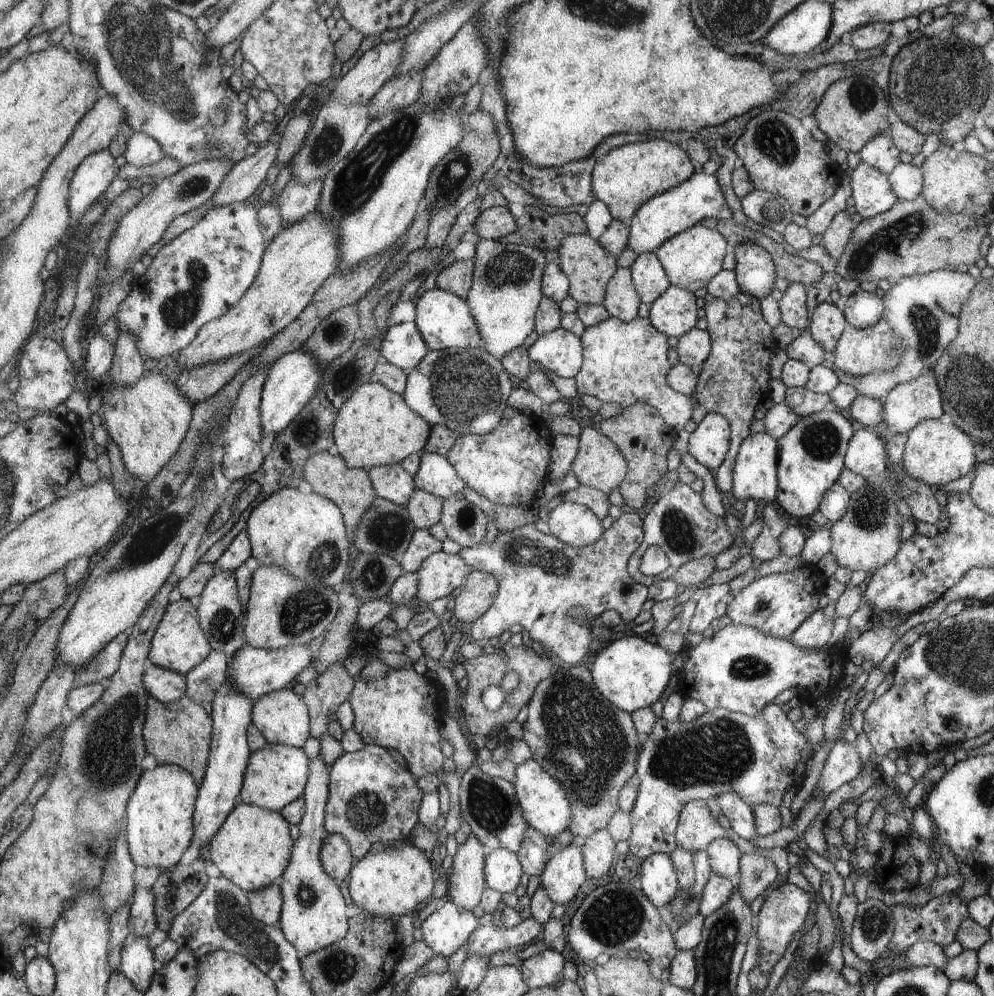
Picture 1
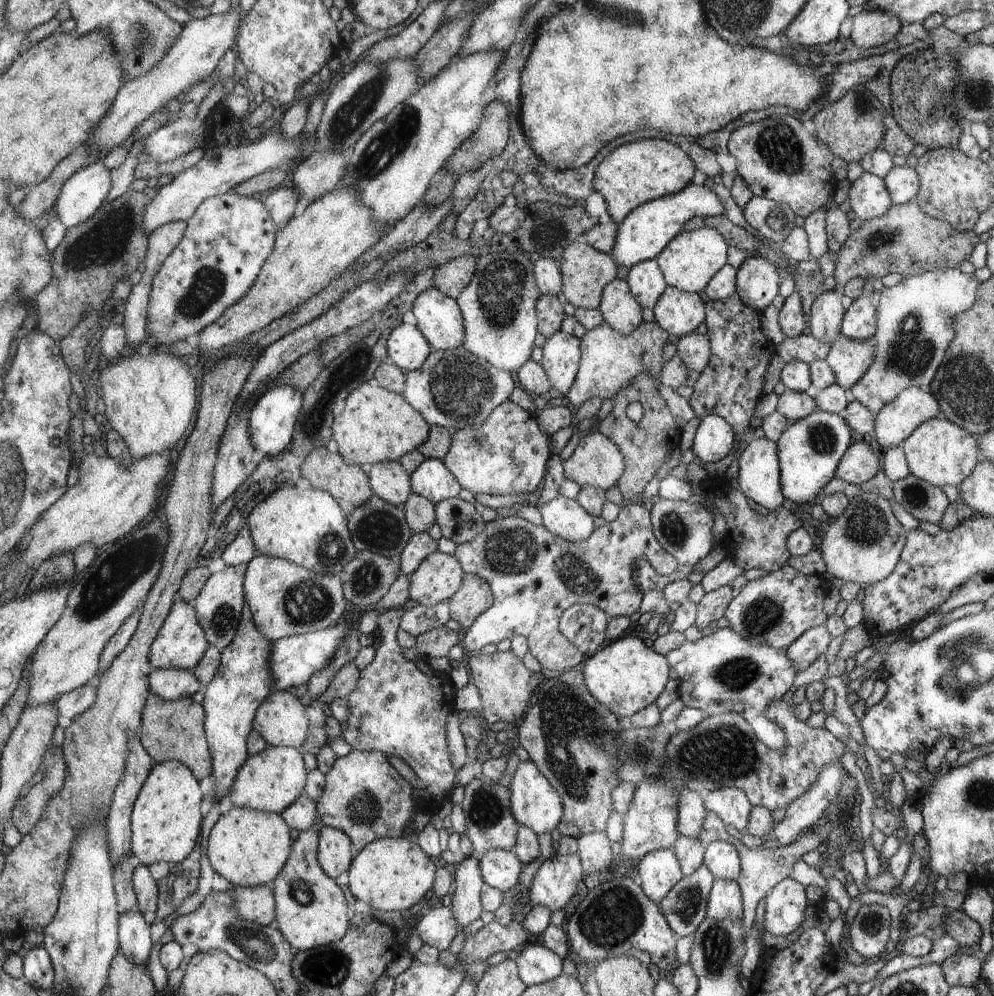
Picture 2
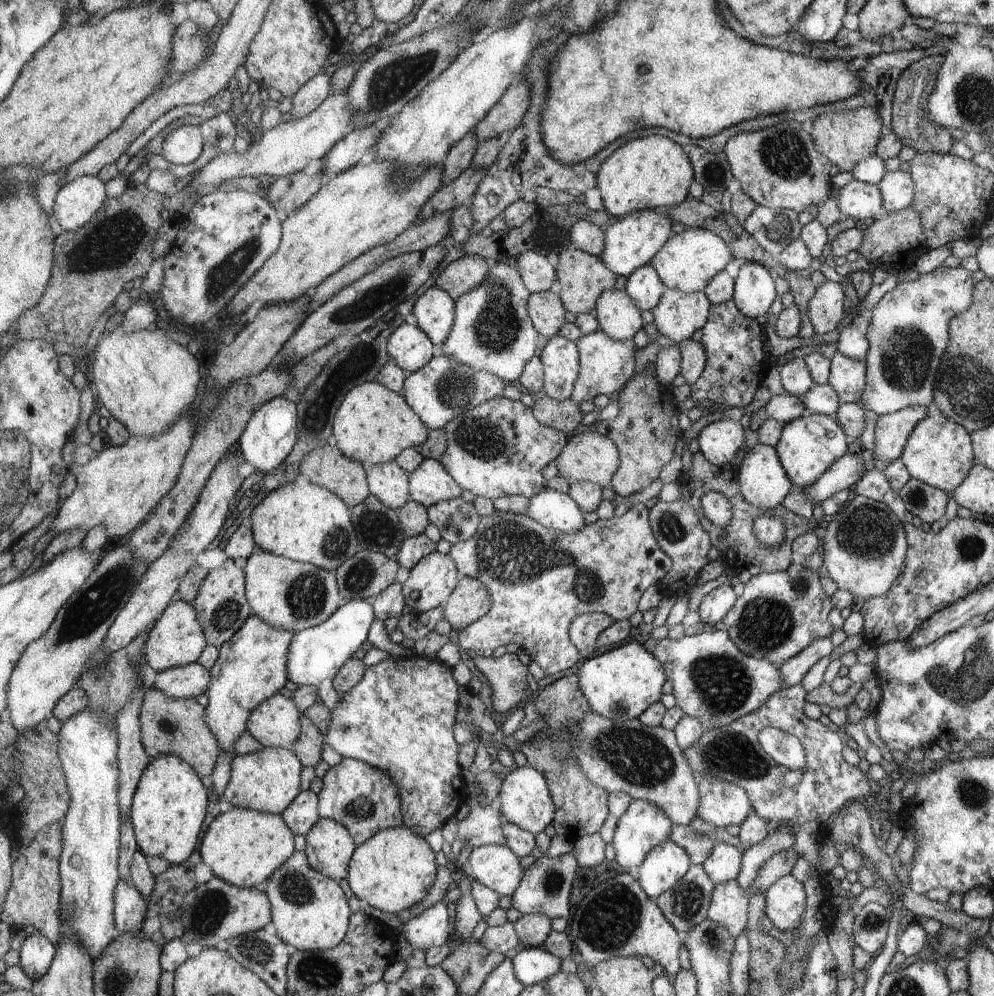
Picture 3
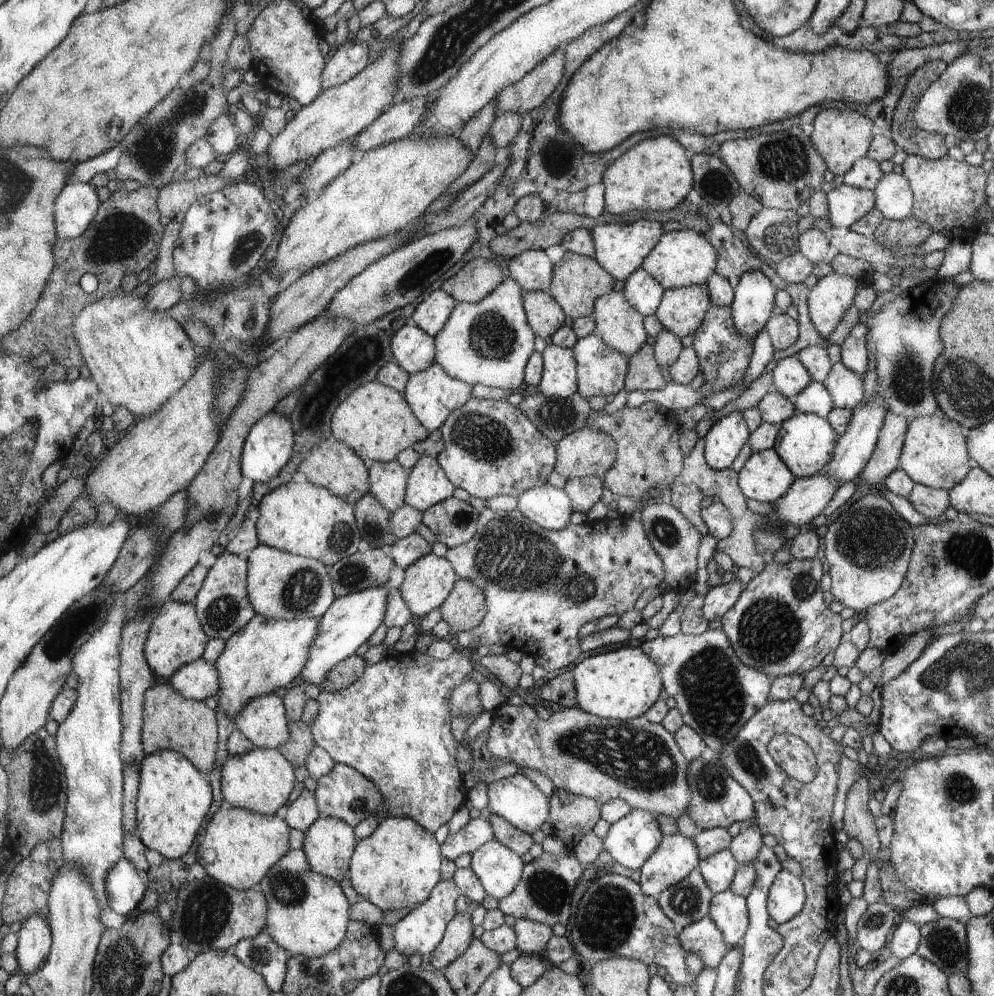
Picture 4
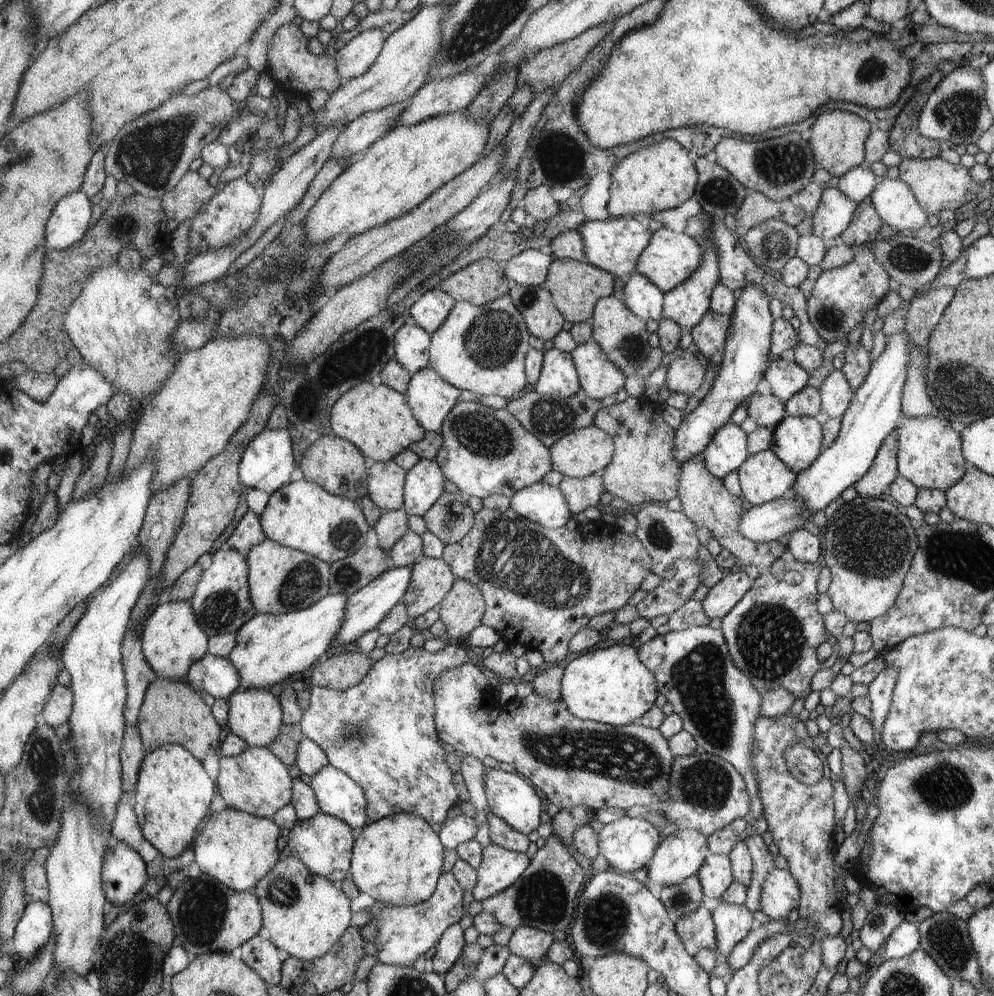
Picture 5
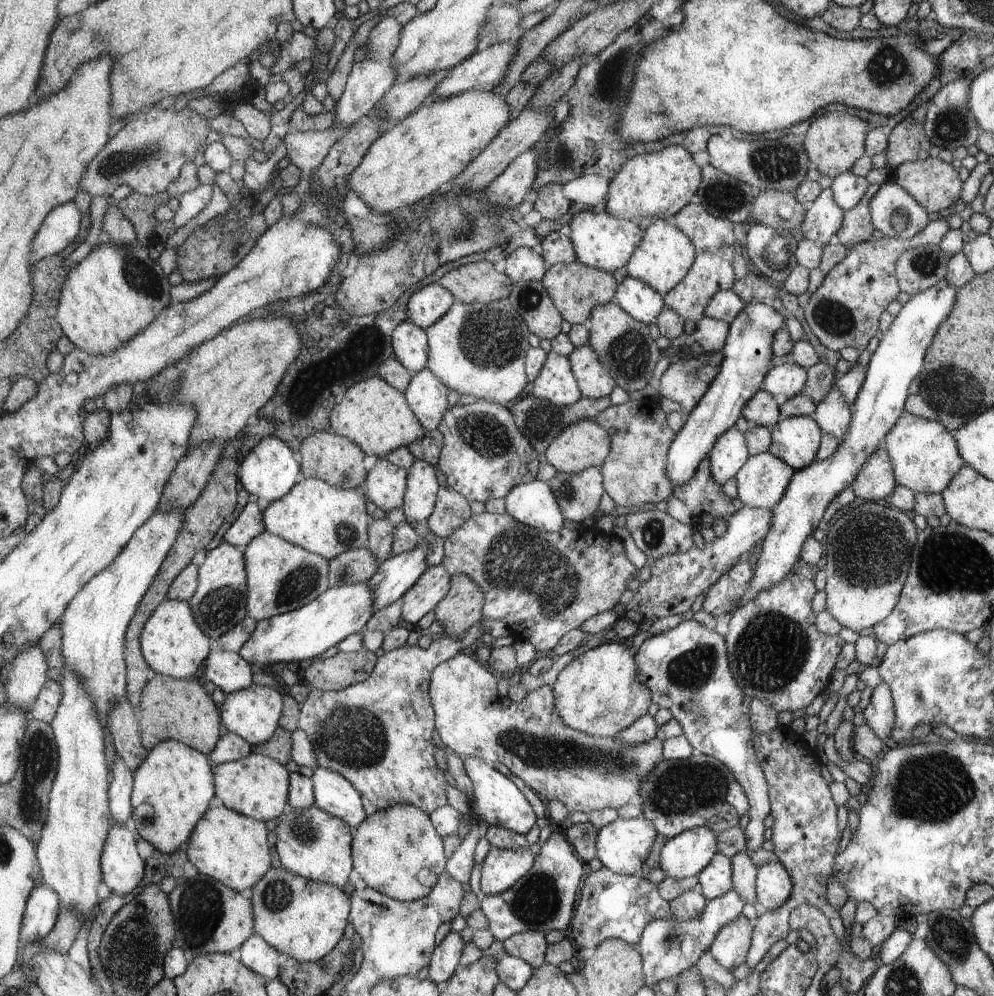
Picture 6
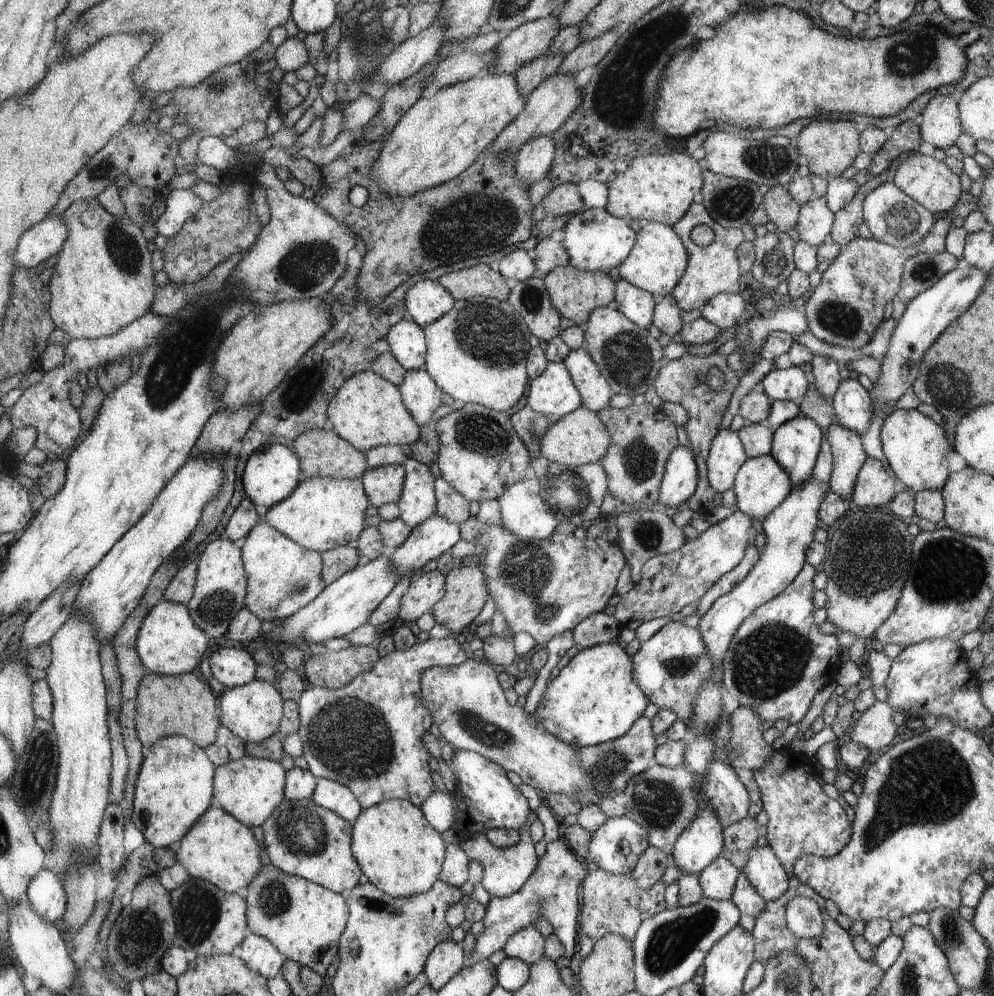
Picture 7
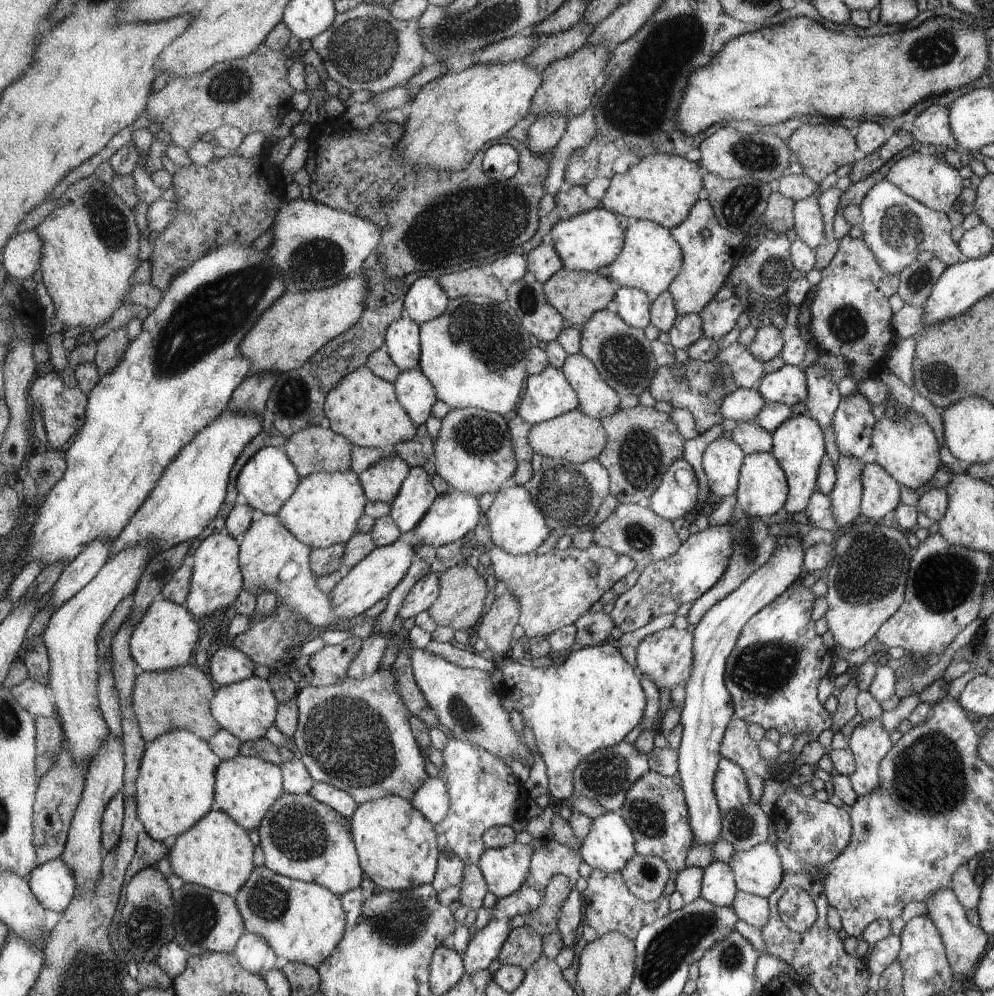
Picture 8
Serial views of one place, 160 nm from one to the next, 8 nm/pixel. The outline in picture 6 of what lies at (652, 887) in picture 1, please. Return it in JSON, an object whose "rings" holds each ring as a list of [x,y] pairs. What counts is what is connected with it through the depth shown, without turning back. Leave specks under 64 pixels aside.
{"rings":[[[696,827],[688,831],[684,831],[676,838],[667,839],[661,848],[659,855],[659,868],[664,871],[667,877],[675,879],[683,879],[684,877],[698,876],[703,868],[711,862],[718,854],[717,834],[706,827]]]}

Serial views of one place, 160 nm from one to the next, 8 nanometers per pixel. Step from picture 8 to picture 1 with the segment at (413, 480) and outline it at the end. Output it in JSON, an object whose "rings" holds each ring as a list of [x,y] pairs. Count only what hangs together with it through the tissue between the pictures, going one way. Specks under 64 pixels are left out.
{"rings":[[[421,452],[419,467],[414,479],[418,488],[435,494],[443,500],[454,498],[454,494],[458,494],[466,488],[466,482],[459,476],[455,465],[447,459],[447,455],[438,453]]]}

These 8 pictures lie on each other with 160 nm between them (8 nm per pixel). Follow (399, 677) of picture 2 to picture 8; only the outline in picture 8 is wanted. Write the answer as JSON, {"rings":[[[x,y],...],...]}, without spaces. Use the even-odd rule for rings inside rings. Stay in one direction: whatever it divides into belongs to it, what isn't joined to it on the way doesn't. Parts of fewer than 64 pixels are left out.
{"rings":[[[430,641],[426,646],[428,652],[435,653],[436,656],[442,656],[446,660],[451,661],[452,664],[459,665],[461,668],[476,668],[478,670],[486,670],[488,674],[496,668],[496,660],[485,659],[480,654],[468,651],[467,647],[458,648],[452,642],[435,642]],[[391,668],[377,669],[372,676],[362,678],[362,680],[350,680],[347,678],[340,684],[328,687],[314,687],[312,685],[300,685],[298,692],[296,692],[295,700],[298,702],[298,728],[294,732],[294,742],[300,751],[300,758],[310,777],[318,783],[326,783],[334,785],[335,788],[342,789],[346,793],[350,793],[359,805],[368,803],[369,801],[379,800],[386,796],[400,796],[404,800],[412,801],[416,792],[428,781],[428,772],[426,772],[426,758],[422,756],[416,740],[414,740],[414,730],[411,729],[411,710],[403,702],[403,697],[400,696],[399,689],[396,688],[396,678],[392,674]]]}

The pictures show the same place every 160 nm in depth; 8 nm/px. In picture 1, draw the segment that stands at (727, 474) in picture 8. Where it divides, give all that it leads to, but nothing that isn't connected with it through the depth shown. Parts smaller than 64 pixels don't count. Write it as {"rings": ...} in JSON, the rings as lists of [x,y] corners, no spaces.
{"rings":[[[710,413],[690,433],[688,453],[712,472],[718,470],[727,458],[730,423],[723,414]]]}

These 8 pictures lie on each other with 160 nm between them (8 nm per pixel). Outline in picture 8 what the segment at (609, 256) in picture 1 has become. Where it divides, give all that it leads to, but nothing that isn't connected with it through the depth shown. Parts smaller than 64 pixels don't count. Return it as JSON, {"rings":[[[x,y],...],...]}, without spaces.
{"rings":[[[563,268],[543,284],[547,300],[560,314],[564,320],[572,322],[579,328],[588,323],[588,320],[595,315],[596,310],[606,309],[608,302],[614,297],[614,288],[610,278],[604,278],[600,274],[590,272],[578,272]]]}

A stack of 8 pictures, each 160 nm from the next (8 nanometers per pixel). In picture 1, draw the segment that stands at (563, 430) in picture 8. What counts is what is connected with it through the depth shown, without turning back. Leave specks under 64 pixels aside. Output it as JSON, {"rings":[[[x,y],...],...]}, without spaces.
{"rings":[[[586,419],[585,426],[582,426],[582,434],[579,436],[576,458],[571,462],[571,473],[575,474],[579,484],[610,493],[613,489],[619,488],[628,469],[628,463],[615,443],[609,437],[604,436],[604,433],[601,433],[592,421]]]}

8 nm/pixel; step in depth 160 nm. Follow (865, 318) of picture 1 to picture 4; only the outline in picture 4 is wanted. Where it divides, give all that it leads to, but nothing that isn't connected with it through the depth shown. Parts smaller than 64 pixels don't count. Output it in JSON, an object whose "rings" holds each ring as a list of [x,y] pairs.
{"rings":[[[856,324],[840,346],[842,364],[863,377],[868,372],[867,330],[865,324]]]}

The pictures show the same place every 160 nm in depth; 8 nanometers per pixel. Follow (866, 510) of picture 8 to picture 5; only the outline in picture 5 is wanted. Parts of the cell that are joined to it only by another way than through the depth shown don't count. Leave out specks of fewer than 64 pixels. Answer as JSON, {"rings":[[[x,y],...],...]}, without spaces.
{"rings":[[[893,432],[884,440],[883,447],[879,449],[874,466],[870,471],[855,483],[854,489],[861,497],[883,498],[888,493],[888,489],[895,483],[896,476],[896,452],[899,444],[896,444],[897,436]]]}

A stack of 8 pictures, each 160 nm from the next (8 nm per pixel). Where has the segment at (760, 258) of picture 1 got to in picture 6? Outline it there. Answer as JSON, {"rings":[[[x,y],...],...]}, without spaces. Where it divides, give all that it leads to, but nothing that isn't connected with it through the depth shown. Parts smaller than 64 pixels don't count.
{"rings":[[[752,302],[730,323],[730,334],[722,350],[724,358],[718,372],[705,395],[689,412],[684,426],[676,433],[675,440],[667,452],[667,473],[675,487],[694,478],[699,464],[706,461],[719,436],[735,426],[743,408],[762,390],[767,372],[775,367],[771,363],[774,356],[774,338],[782,322],[782,314],[768,308],[764,303]]]}

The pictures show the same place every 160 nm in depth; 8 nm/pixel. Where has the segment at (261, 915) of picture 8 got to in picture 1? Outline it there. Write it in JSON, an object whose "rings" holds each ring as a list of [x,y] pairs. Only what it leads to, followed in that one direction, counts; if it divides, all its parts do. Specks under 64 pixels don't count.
{"rings":[[[318,755],[312,759],[311,775],[308,776],[307,790],[301,796],[305,802],[305,813],[298,824],[300,836],[292,851],[287,870],[277,882],[283,893],[282,918],[279,927],[287,939],[300,952],[309,955],[342,940],[348,932],[346,902],[340,888],[325,871],[320,852],[328,832],[325,828],[327,799],[330,792],[330,766]]]}

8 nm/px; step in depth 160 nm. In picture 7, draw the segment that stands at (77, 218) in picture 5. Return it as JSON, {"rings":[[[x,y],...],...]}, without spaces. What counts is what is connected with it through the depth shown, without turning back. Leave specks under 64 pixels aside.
{"rings":[[[48,215],[40,224],[30,227],[19,238],[15,252],[17,266],[32,268],[59,254],[67,242],[69,228],[62,215]]]}

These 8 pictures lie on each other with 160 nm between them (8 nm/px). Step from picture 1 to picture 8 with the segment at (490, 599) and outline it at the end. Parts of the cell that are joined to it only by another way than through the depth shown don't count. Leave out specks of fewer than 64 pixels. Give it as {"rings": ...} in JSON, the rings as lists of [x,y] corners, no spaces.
{"rings":[[[457,565],[448,568],[439,576],[439,596],[428,608],[428,614],[437,626],[450,627],[454,631],[468,631],[480,620],[484,600],[486,600],[486,580],[476,574],[469,565]]]}

